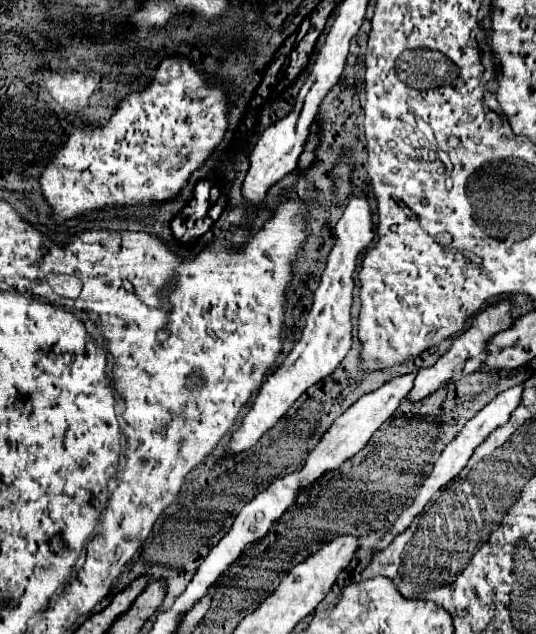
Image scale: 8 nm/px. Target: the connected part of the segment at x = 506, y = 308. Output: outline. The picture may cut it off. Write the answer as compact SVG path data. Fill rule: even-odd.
M506 300L506 302L500 302L500 304L496 304L496 306L488 306L486 310L482 310L482 312L472 320L470 328L468 328L466 332L462 332L460 336L454 338L450 350L448 350L444 356L440 356L434 366L422 368L422 370L416 372L414 386L412 386L412 390L408 392L406 400L408 400L408 402L420 402L420 400L432 396L432 394L434 394L438 388L442 388L444 384L458 382L460 378L464 378L464 376L468 376L468 374L480 370L480 366L482 366L484 358L486 358L486 350L484 350L484 348L486 348L486 342L488 342L496 332L510 328L510 324L512 324L510 310L512 310L512 304L510 304L508 300Z

